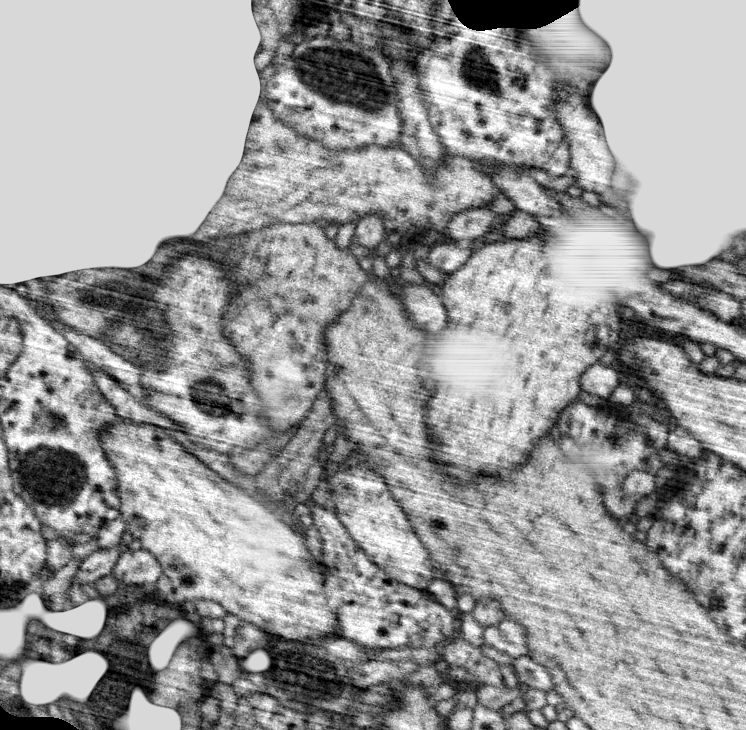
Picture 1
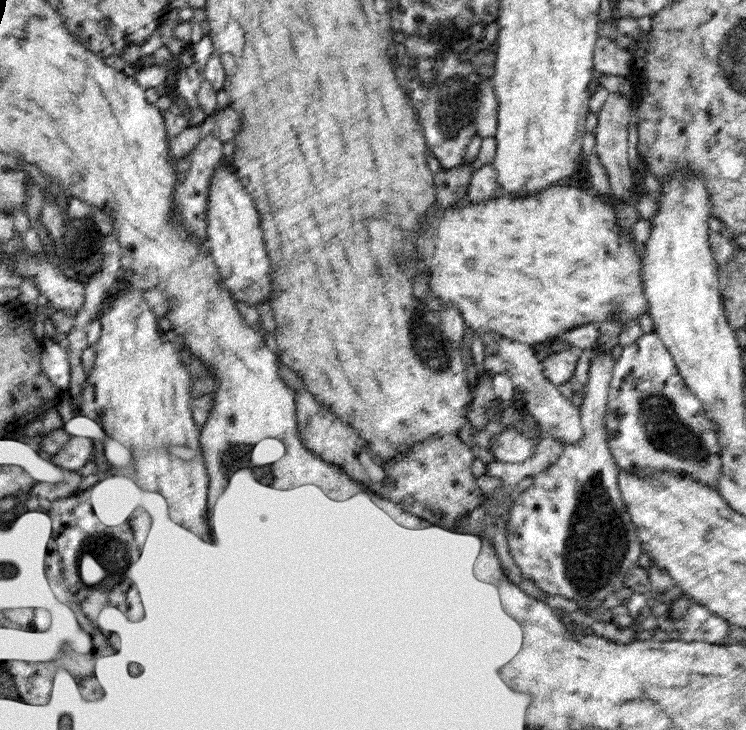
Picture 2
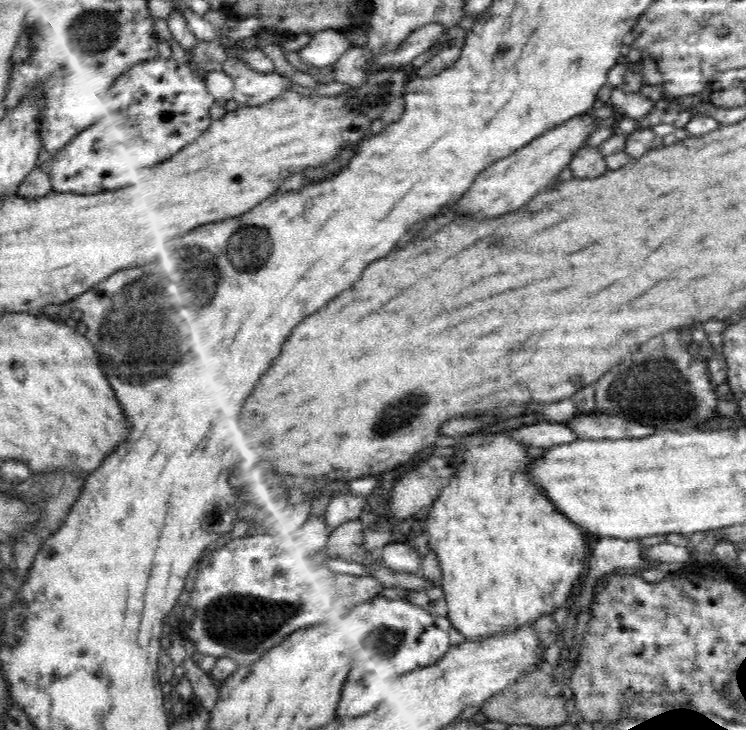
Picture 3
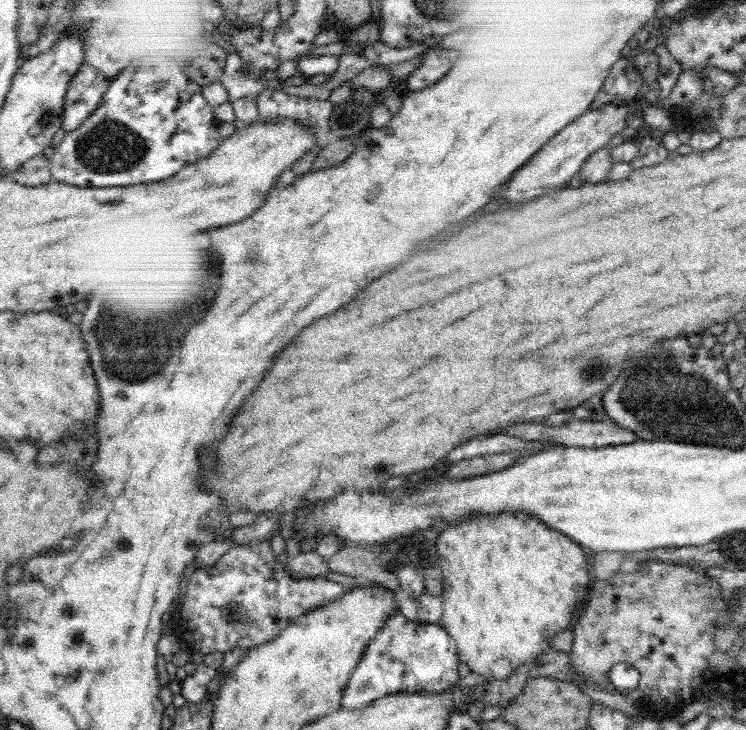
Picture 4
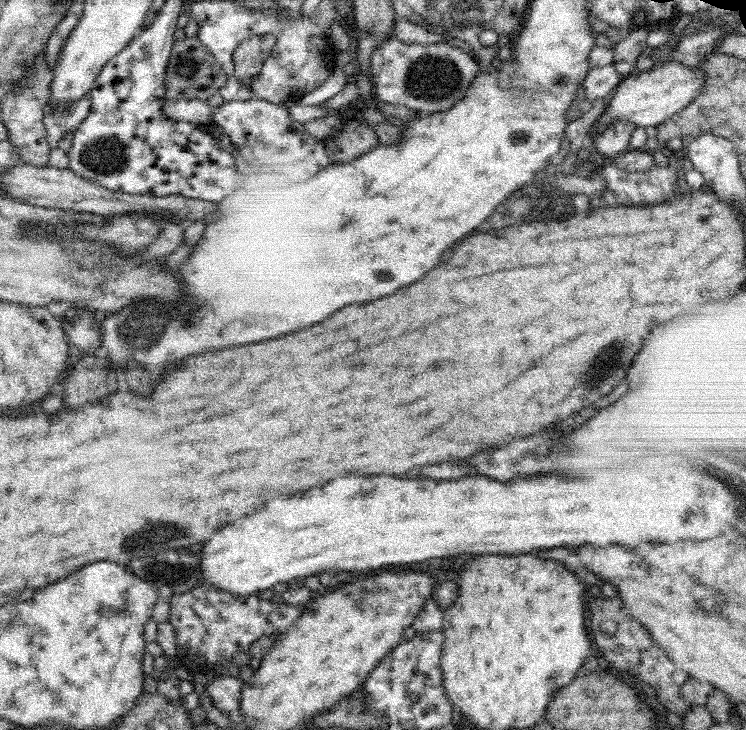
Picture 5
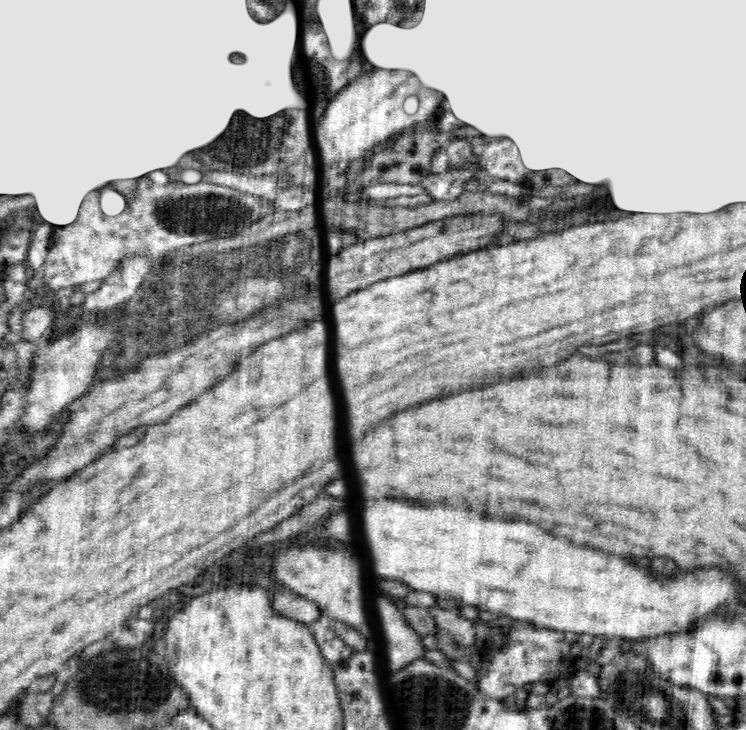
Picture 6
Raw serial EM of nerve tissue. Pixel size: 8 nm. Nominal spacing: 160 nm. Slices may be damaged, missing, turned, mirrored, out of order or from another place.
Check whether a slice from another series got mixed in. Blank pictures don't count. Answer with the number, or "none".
none

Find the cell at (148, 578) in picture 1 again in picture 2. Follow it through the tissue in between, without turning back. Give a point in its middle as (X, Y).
(74, 457)

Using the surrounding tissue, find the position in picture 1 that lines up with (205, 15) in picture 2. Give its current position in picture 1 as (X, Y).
(562, 703)

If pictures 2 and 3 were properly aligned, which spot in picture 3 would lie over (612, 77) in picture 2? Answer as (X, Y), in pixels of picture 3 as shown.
(696, 543)

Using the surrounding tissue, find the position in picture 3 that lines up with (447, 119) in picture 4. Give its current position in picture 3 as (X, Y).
(444, 114)

